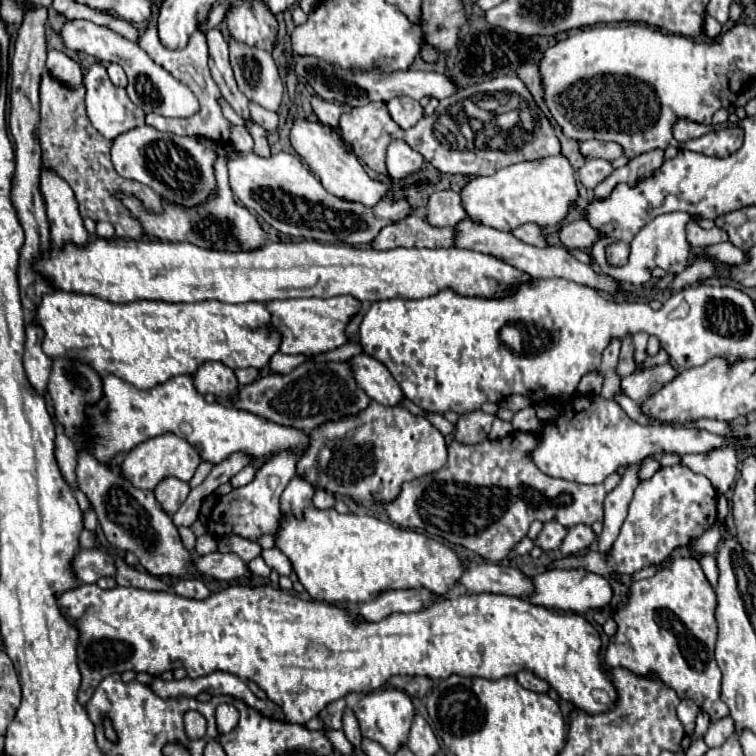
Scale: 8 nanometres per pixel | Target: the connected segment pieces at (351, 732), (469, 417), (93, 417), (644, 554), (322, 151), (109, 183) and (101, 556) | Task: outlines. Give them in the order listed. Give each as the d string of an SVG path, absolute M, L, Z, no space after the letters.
M350 708L344 710L342 722L344 722L344 734L346 734L346 738L348 738L356 748L360 748L362 734L360 734L360 726L358 726L358 722L356 722L356 716L354 716L354 712L352 712Z
M472 410L466 414L460 414L456 422L456 434L454 438L464 444L476 444L486 440L486 434L490 432L490 426L494 422L494 414L486 414L482 410Z
M104 376L104 398L96 404L86 408L86 414L90 418L90 432L94 434L94 456L100 462L110 462L118 452L130 452L134 446L138 446L140 442L172 432L176 436L182 438L182 424L184 424L184 438L198 450L198 454L202 456L202 460L206 462L222 462L224 458L230 458L232 454L248 454L254 460L268 460L272 454L278 454L280 450L292 450L292 454L300 456L304 454L304 450L308 450L310 446L310 434L302 432L302 430L292 430L288 426L280 426L274 422L268 422L266 418L260 418L256 414L248 414L246 410L238 410L234 406L228 404L220 404L220 402L212 402L208 404L204 400L204 396L194 388L192 376L174 376L164 384L158 384L150 390L138 390L136 386L132 386L130 382L124 382L116 376Z
M682 464L660 468L650 480L638 484L634 500L628 508L628 518L624 520L620 534L608 552L594 550L584 556L564 556L554 560L550 568L554 570L584 568L604 578L630 576L646 566L662 564L674 548L688 544L692 538L700 536L714 524L716 524L716 490L710 484L710 480L702 474L694 474L690 468Z
M306 116L294 118L292 128L290 128L290 142L292 142L294 150L306 160L310 170L320 178L322 186L334 196L352 200L352 202L362 202L366 206L374 206L382 196L386 196L390 192L390 188L386 184L382 184L380 180L372 180L366 174L366 170L362 168L362 164L358 162L354 152L350 152L350 148L346 148L346 144L336 134L336 130L322 126L318 120L310 120Z
M44 72L42 84L40 84L40 146L42 146L42 166L46 170L56 172L62 180L70 184L74 190L76 202L80 206L82 218L92 218L94 222L106 220L114 226L118 238L132 238L142 240L146 238L144 228L132 214L128 214L128 208L116 198L118 192L132 194L134 198L140 198L142 206L146 210L152 210L152 214L162 214L162 198L148 186L140 182L130 182L126 178L120 178L112 166L110 160L110 148L112 142L108 142L88 120L86 106L84 106L84 86L72 90L68 86L58 84L52 80L50 72Z
M80 550L74 558L74 572L82 584L96 584L98 578L116 578L116 564L104 550Z

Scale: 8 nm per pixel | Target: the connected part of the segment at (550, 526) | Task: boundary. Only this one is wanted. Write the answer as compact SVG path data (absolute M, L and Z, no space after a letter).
M550 520L550 522L544 524L542 532L538 534L536 546L542 548L542 550L558 550L562 540L564 540L564 536L566 536L566 528L562 524Z

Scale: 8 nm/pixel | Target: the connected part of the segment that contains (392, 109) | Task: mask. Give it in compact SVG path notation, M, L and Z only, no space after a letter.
M400 96L400 98L392 98L388 102L388 112L392 116L392 120L402 128L408 130L412 128L422 116L424 116L424 108L420 106L420 102L408 98L408 96Z

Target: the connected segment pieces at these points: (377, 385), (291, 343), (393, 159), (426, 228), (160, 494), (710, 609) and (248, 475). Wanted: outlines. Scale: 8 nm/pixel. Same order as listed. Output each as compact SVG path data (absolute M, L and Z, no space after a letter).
M360 354L350 362L358 386L372 400L384 406L400 406L404 402L404 392L400 390L400 384L392 378L392 374L386 370L382 362L376 362L376 358L368 354Z
M352 296L338 298L298 298L298 300L272 300L266 304L272 314L272 324L282 332L280 352L290 356L316 356L330 352L348 342L344 334L344 326L348 326L348 318L362 310L362 302Z
M392 140L386 152L386 166L392 178L404 178L422 168L424 158L420 152L412 150L404 140Z
M408 216L402 222L386 226L374 240L374 248L450 248L456 240L456 226L436 228L420 216Z
M164 478L156 488L154 488L156 500L160 506L172 516L180 508L180 504L186 500L190 494L190 486L186 482L180 482L180 478Z
M676 556L670 562L662 564L662 570L652 578L638 580L630 586L630 596L624 608L612 614L618 624L616 636L610 638L610 644L604 654L604 662L612 668L626 668L642 678L656 678L672 688L680 698L694 700L704 712L710 714L710 720L720 720L728 716L728 706L720 698L720 682L722 674L714 660L714 644L716 644L716 594L706 580L700 562L694 556L682 558Z
M248 464L248 466L244 466L232 480L230 480L230 484L234 486L234 488L240 488L240 486L246 486L248 482L252 482L252 478L256 476L256 466L252 466L252 464Z

